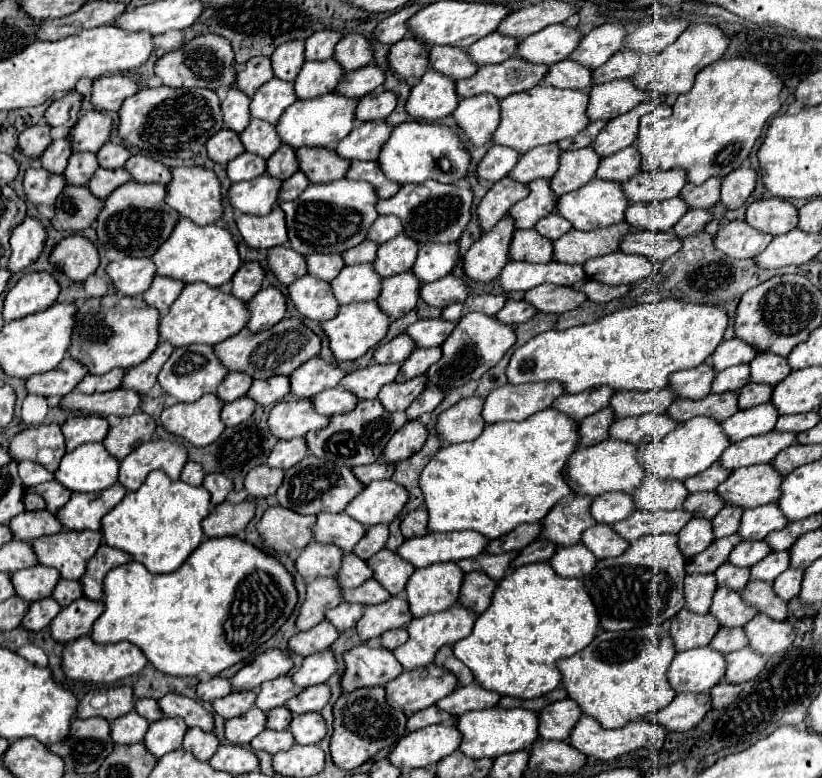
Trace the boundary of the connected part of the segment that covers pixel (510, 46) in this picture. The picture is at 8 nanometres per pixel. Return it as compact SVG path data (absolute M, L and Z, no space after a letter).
M492 32L488 36L484 36L482 40L474 42L468 48L468 54L474 58L474 62L482 64L500 64L508 58L512 58L518 50L520 40L512 38L512 36L504 36L500 32Z

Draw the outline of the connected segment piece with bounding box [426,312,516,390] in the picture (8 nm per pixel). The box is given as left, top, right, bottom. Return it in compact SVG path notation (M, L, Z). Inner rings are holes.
M482 312L466 314L456 330L446 338L442 344L442 358L430 366L426 378L428 386L440 386L442 390L458 388L472 378L478 380L484 372L488 372L492 366L500 362L500 358L516 344L516 334L510 324L502 324L498 318L486 316Z

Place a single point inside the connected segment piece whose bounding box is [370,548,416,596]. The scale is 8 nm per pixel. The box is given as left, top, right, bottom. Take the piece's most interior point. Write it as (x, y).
(392, 571)

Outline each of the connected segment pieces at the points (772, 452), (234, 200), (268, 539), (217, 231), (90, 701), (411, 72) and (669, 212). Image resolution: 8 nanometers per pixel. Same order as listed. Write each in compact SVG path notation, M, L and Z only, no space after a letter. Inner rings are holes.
M772 430L756 438L744 438L742 442L734 442L724 450L720 464L728 470L736 470L742 466L772 462L780 450L792 446L794 442L796 442L794 432L778 432L778 430Z
M262 174L260 178L248 182L236 182L230 188L230 204L244 214L264 216L274 208L280 186L282 180L270 174Z
M274 506L264 512L258 522L258 532L264 538L266 550L288 552L296 556L312 540L312 524L316 516L304 516L294 510Z
M182 218L172 232L172 238L160 246L160 250L152 256L156 264L158 276L170 276L182 282L206 282L208 286L222 286L232 280L236 270L240 268L240 256L232 234L216 224L198 226L190 218Z
M110 686L110 688L94 688L78 704L78 718L102 716L108 722L120 718L122 714L134 708L134 694L130 686Z
M416 36L402 38L390 50L390 68L400 80L408 80L410 76L420 78L428 70L428 50L424 42Z
M676 196L670 200L662 200L656 204L630 204L626 210L626 222L634 228L644 228L652 232L670 230L684 214L688 212L688 204Z

